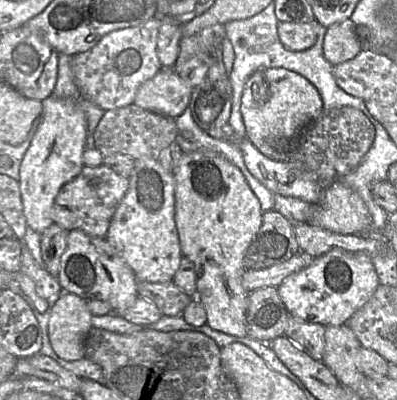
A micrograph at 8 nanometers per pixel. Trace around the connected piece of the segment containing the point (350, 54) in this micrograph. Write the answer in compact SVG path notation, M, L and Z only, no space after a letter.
M351 19L331 25L327 29L323 41L323 55L332 66L354 59L361 51L359 29Z

